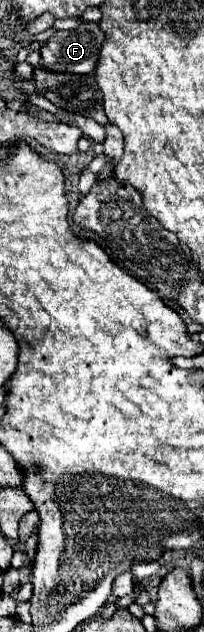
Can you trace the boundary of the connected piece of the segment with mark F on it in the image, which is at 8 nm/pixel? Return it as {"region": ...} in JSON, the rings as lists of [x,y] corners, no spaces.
{"region":[[[81,23],[73,31],[57,31],[39,49],[39,67],[55,73],[93,73],[103,37],[97,23]]]}

